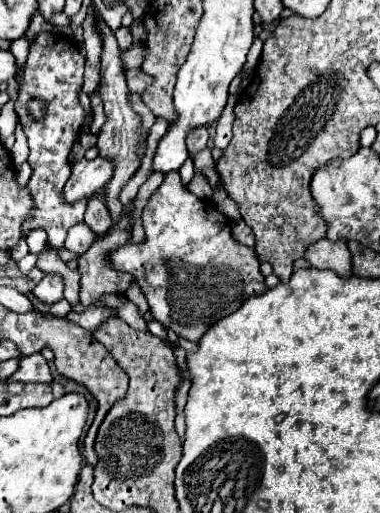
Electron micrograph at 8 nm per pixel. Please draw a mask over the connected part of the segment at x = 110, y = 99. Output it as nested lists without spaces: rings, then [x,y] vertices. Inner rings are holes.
[[[99,17],[97,19],[97,31],[101,33],[101,43],[103,43],[103,51],[101,51],[101,83],[99,83],[99,93],[103,99],[103,107],[105,107],[105,115],[107,121],[97,137],[97,147],[101,151],[101,157],[109,157],[115,161],[115,175],[113,179],[105,185],[107,193],[105,193],[105,205],[111,211],[113,217],[113,225],[119,223],[121,219],[121,209],[123,205],[119,203],[119,191],[123,189],[123,185],[135,175],[135,171],[141,165],[141,159],[137,157],[137,125],[141,125],[141,117],[131,109],[129,103],[129,87],[125,81],[125,73],[121,67],[121,59],[119,59],[119,45],[115,39],[115,33],[109,29],[109,25]]]

